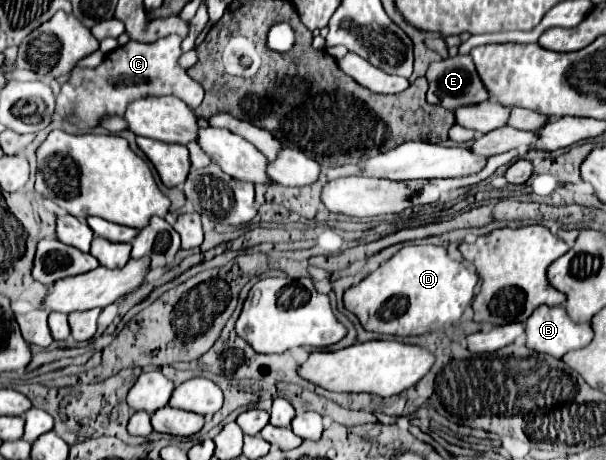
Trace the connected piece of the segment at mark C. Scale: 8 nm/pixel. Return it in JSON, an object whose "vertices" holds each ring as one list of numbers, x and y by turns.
{"vertices":[[169,35,165,39,159,39,155,43,139,43,129,41,115,51,107,53,103,63,93,69,81,69,75,67,67,79,67,83,61,87,61,93,57,95,57,109,55,113,71,123,71,125,89,125,97,127,101,125,103,117,117,115,123,117,127,105,141,97,161,97,161,95,175,95,183,99,191,109,199,107,203,101,203,87,193,81,185,69,177,65,177,59,181,57,181,37]]}

